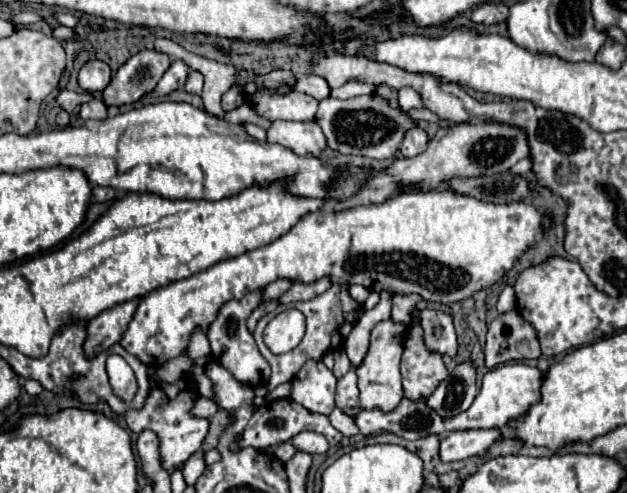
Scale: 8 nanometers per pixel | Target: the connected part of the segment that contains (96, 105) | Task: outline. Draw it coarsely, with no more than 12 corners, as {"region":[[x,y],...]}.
{"region":[[98,98],[80,106],[82,120],[104,120],[108,108]]}

